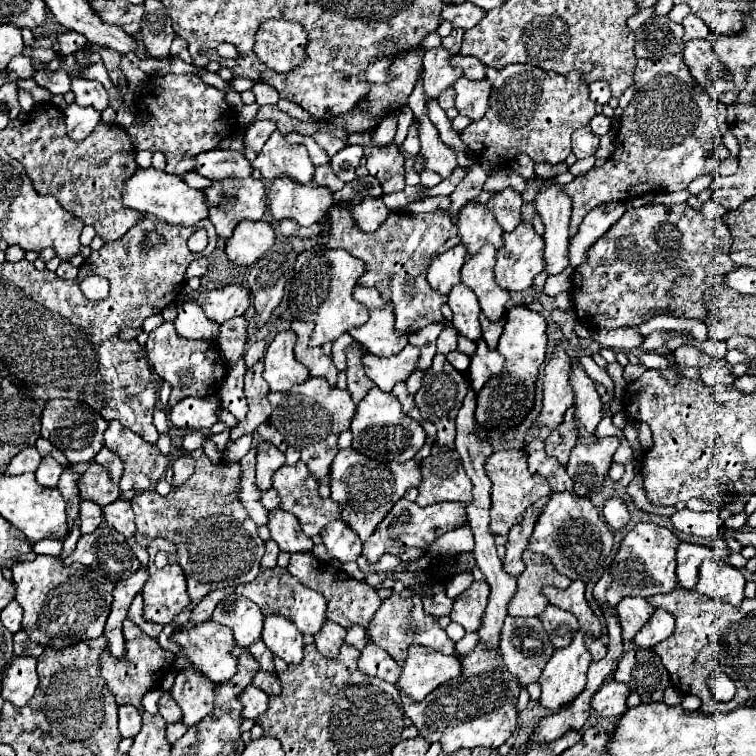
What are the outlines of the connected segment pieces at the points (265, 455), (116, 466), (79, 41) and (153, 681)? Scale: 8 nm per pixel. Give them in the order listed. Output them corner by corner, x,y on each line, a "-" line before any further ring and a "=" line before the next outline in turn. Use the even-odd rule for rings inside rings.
267,441
259,443
255,449
257,449
257,487
265,491
271,487
271,475
285,465
285,455
=
103,447
103,449
95,455
95,461
101,463
101,465
109,471
109,477
113,479
113,483
119,483
121,473
123,473
123,465
121,465
121,461
119,461
119,457
117,457
115,453
111,453
111,451
107,451
107,449
=
73,31
63,33
63,35
59,37
59,55
67,57
67,55
79,51
79,49
85,45
85,41
87,41
87,39
85,39
85,35
81,35
81,33
73,33
=
125,619
123,625
125,647
127,647
127,659
117,661
109,653
103,653
101,657
101,677
107,681
111,693
115,695
117,705
133,705
141,707
141,699
149,689
159,687
165,673
171,671
171,665
175,661
175,655
159,645
157,639
143,633
141,627
137,627
131,619
-
127,633
129,638
127,638

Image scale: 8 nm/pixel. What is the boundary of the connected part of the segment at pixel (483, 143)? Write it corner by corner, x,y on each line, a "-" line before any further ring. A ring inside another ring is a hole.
507,65
503,69
487,69
487,79
493,83
489,97
489,111
483,119
473,121
465,131
461,131
461,141
467,145
469,155
475,161
489,161
491,165
515,161
519,155
529,155
535,163
559,163
571,153
571,135
579,127
585,127
595,115
601,113
601,105
589,101
589,89
581,83
581,73
559,75
553,71
543,71
531,65

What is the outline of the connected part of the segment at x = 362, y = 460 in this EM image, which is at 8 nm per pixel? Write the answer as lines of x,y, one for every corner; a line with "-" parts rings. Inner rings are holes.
341,449
331,463
329,473
331,499
341,505
341,519
359,535
361,541
367,541
391,507
405,495
409,487
419,487
421,473
419,465
411,459
407,463
377,463
355,449

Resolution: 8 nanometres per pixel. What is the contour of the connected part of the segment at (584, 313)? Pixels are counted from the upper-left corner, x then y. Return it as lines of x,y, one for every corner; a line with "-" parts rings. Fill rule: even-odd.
687,203
673,205
645,205
637,209
627,209
625,215
601,237
587,253
587,261
575,269
571,275
571,301
579,321
589,329
617,329
635,327
647,321
649,311
665,309
675,317
695,317
705,319
703,291
707,287
723,285
725,275
735,269
729,257
731,233
723,219
707,219
701,211

